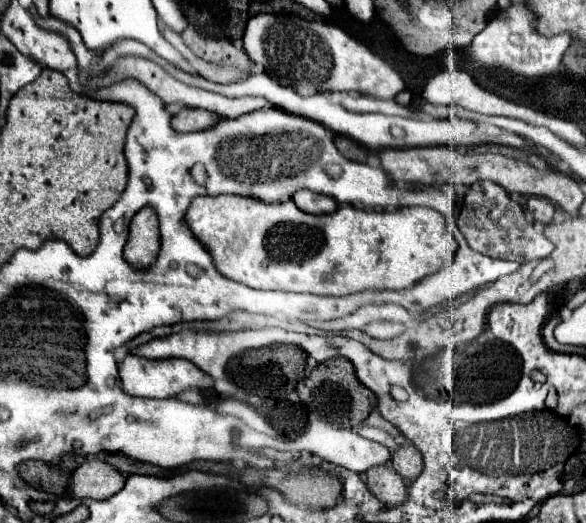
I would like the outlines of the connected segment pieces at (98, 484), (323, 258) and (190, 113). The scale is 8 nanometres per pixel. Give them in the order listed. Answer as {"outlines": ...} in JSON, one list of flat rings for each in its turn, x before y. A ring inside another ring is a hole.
{"outlines":[[[94,458,80,464,72,476,70,492,76,498,96,498,104,500,122,490,126,478,108,462]],[[298,190,294,194,294,202,288,200,282,204,266,204,254,198,230,194,198,196,192,200,186,212,186,222,190,232,210,252,214,266,222,276,256,290,308,292,322,296,346,296,354,292,386,290,386,288,402,290,414,286,422,278,438,272,442,266,452,262,454,252,458,248,454,236,446,228,444,216,432,208,416,206,416,208,400,208,396,212,358,210,352,206,338,208,336,200,332,200,330,196,322,196,310,190]],[[186,108,172,118,172,126,178,132,206,130,210,126,216,126,216,122,220,122,220,116,216,116,208,110,200,110,200,108]]]}

